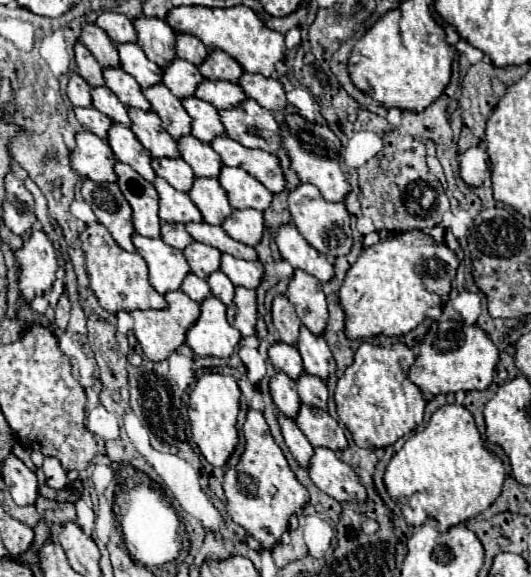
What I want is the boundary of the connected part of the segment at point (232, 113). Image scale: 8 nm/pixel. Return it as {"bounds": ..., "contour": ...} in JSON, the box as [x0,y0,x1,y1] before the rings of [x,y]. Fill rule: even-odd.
{"bounds":[220,98,280,154],"contour":[[[252,98],[230,110],[220,110],[220,122],[226,128],[226,136],[246,148],[260,148],[270,154],[280,148],[280,128],[274,112],[262,108]]]}

